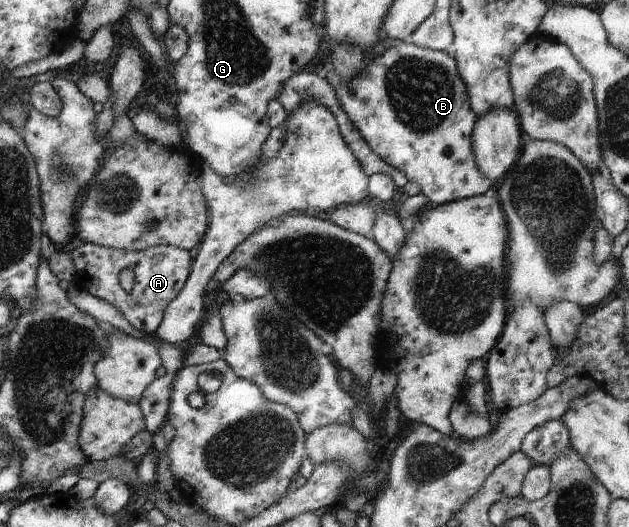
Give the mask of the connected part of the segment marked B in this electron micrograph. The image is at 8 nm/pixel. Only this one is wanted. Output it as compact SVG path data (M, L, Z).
M402 43L394 47L389 47L383 54L375 57L373 61L362 69L362 72L359 75L352 79L351 83L344 82L342 77L339 77L335 71L328 72L325 79L335 88L335 93L339 103L341 104L342 110L347 114L351 123L353 123L353 125L359 130L359 133L363 136L367 145L369 145L369 147L388 166L404 173L407 176L408 181L419 183L419 185L421 185L423 195L428 198L433 205L438 206L442 203L490 193L495 188L495 183L493 183L489 178L486 178L485 175L481 173L479 166L476 164L472 150L472 131L478 115L474 113L470 106L467 85L461 79L461 76L457 71L456 61L447 52L444 52L443 50L422 48L411 43Z

